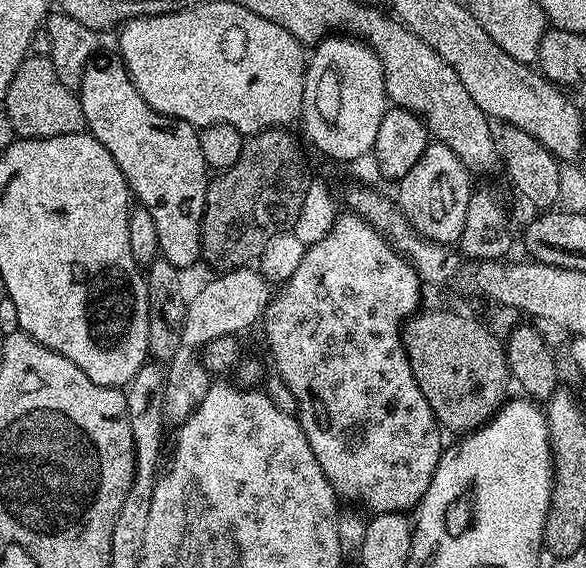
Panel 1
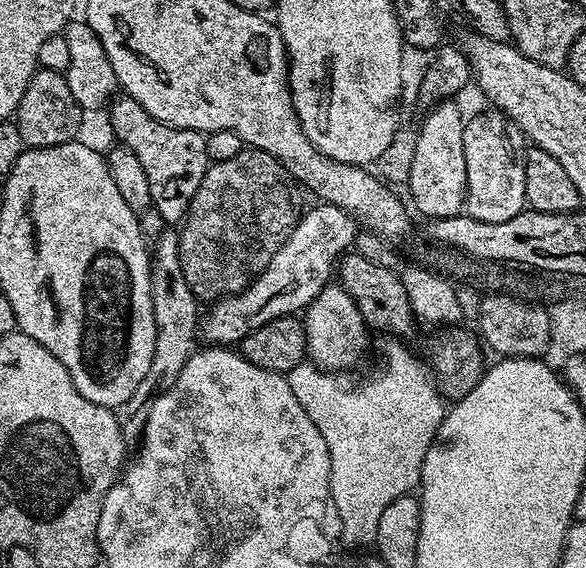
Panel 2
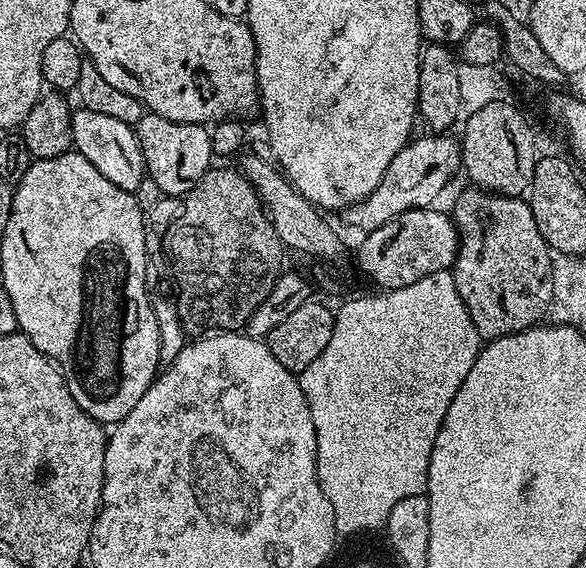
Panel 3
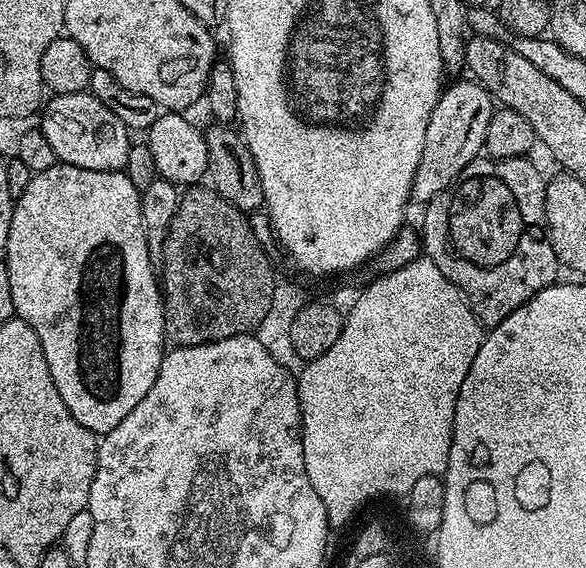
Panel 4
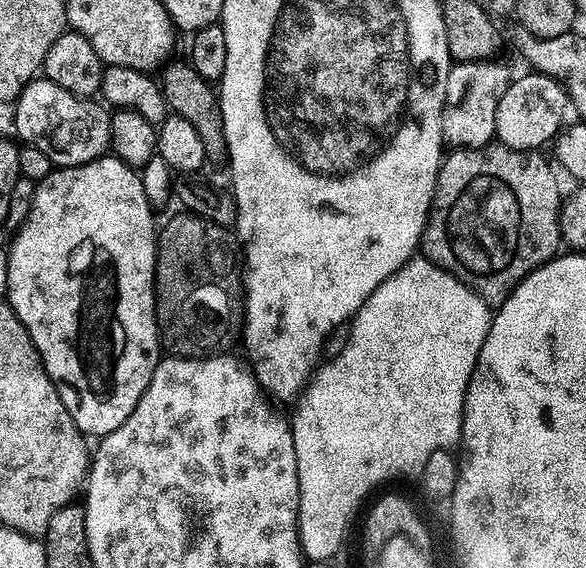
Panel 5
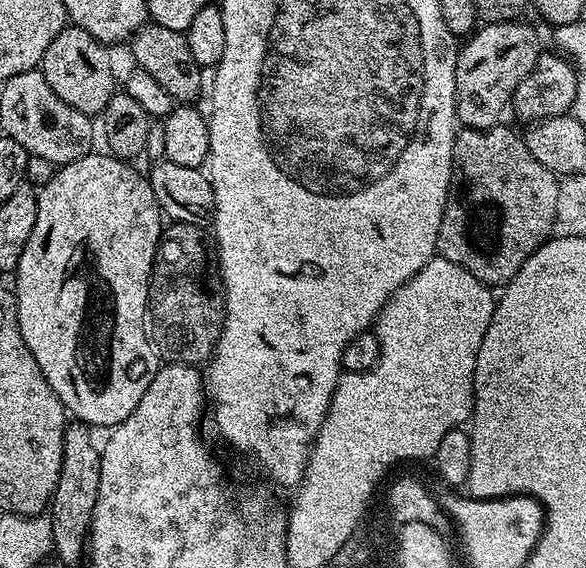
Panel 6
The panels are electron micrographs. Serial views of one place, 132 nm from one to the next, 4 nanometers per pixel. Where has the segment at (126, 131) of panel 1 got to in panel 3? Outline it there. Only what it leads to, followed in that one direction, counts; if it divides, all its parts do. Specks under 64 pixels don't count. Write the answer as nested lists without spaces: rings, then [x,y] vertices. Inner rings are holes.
[[[145,111],[144,117],[134,127],[142,146],[147,179],[158,182],[165,196],[187,196],[190,189],[213,167],[210,131],[205,125],[174,122],[170,118]]]

